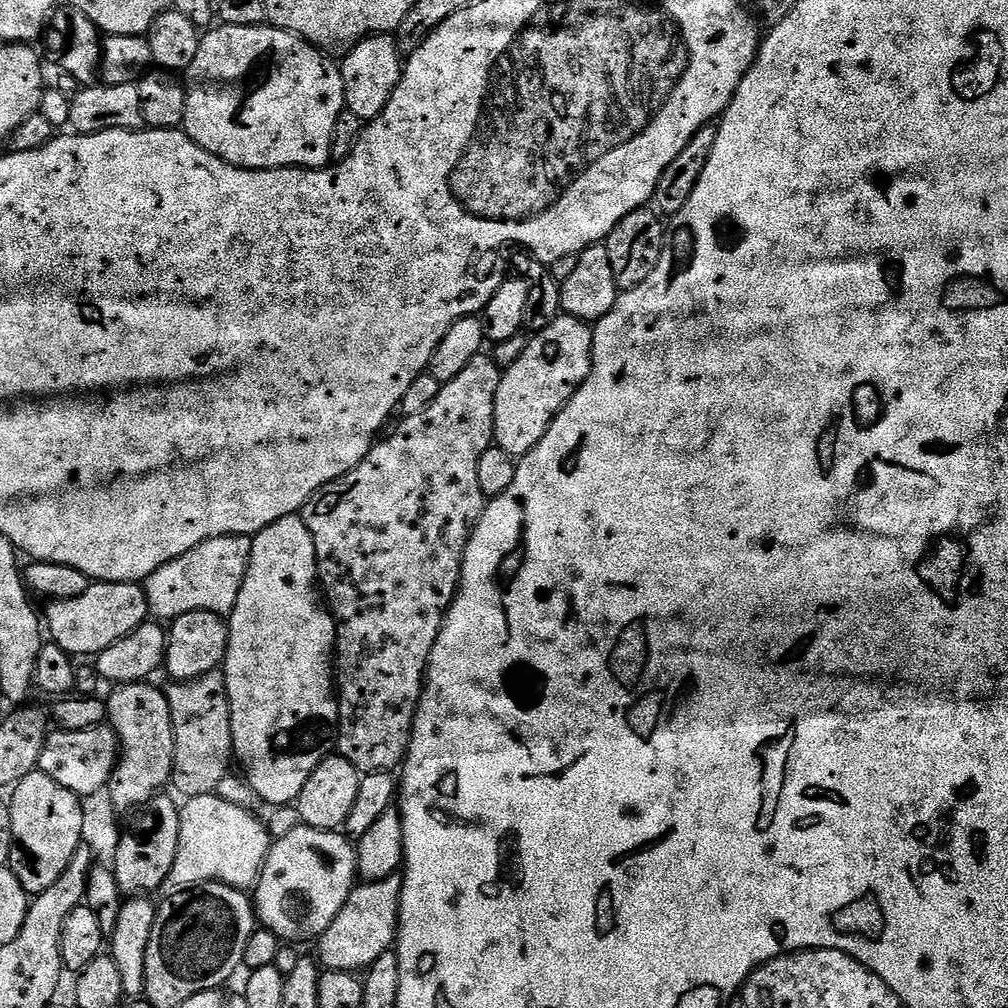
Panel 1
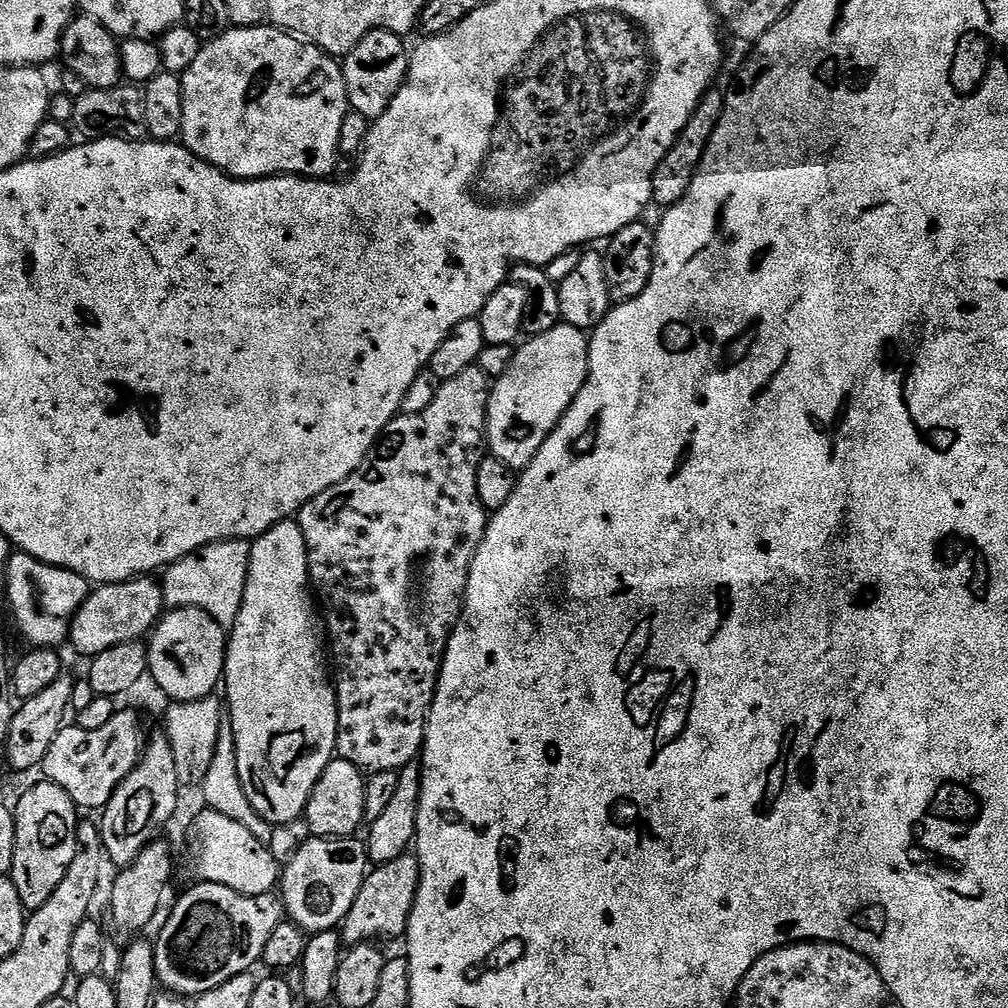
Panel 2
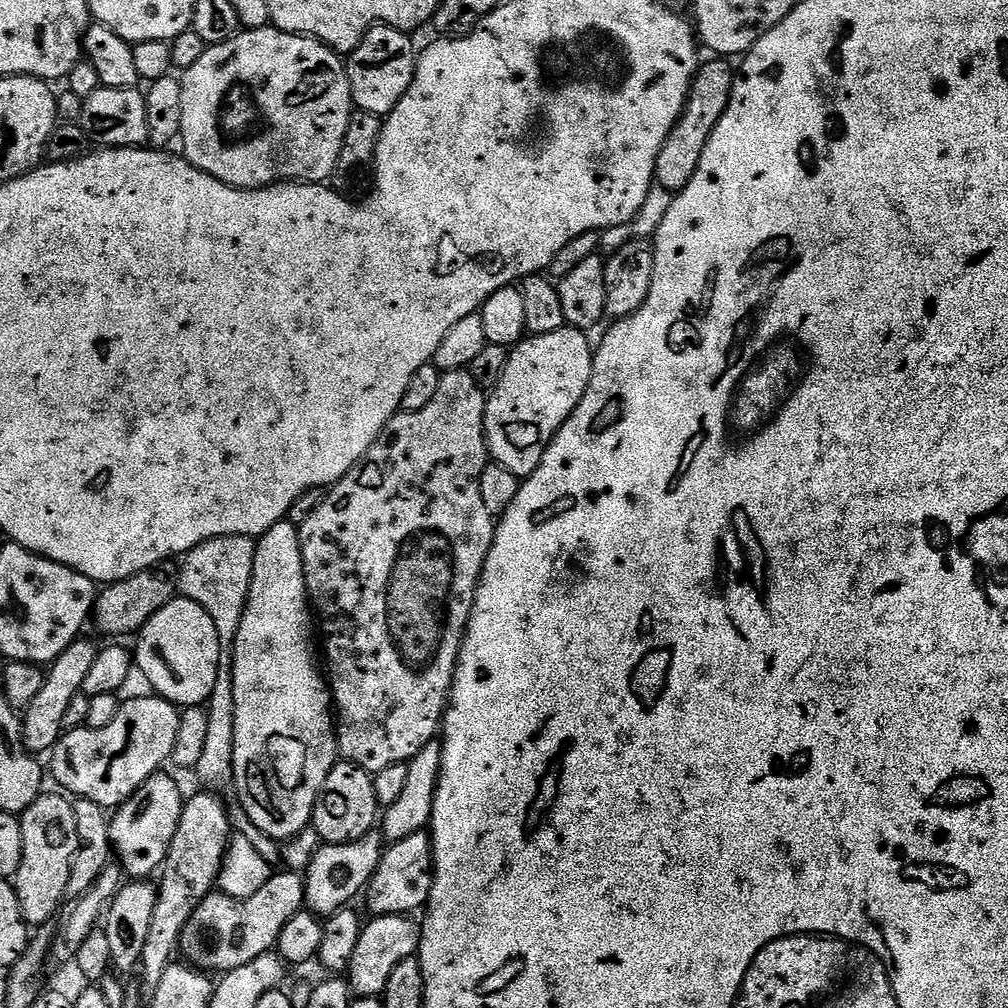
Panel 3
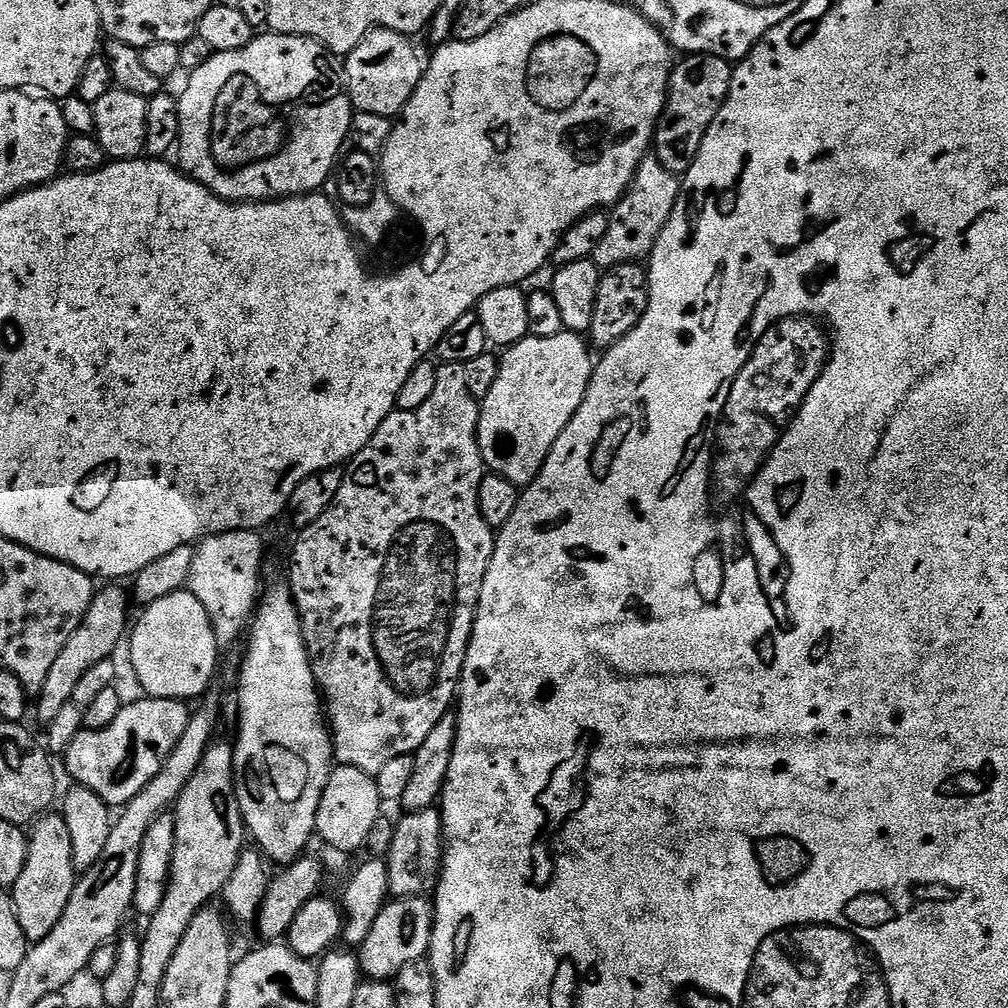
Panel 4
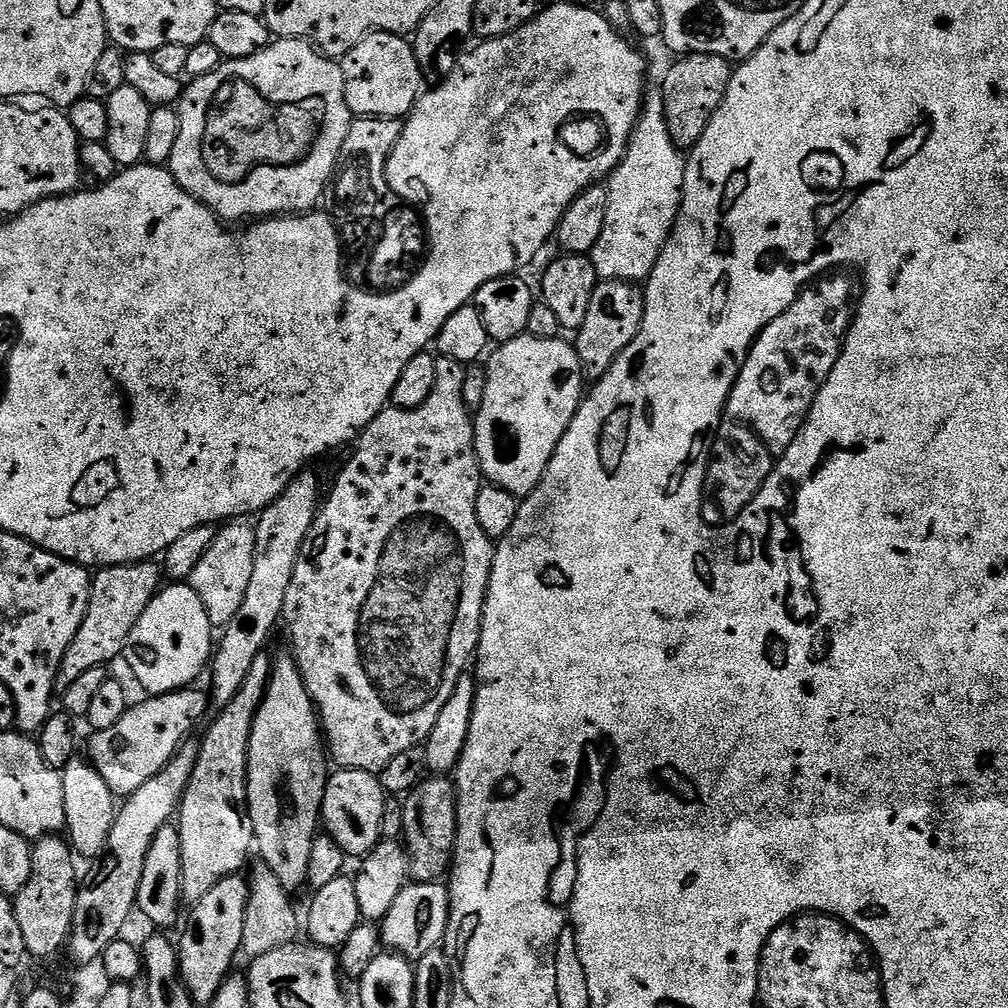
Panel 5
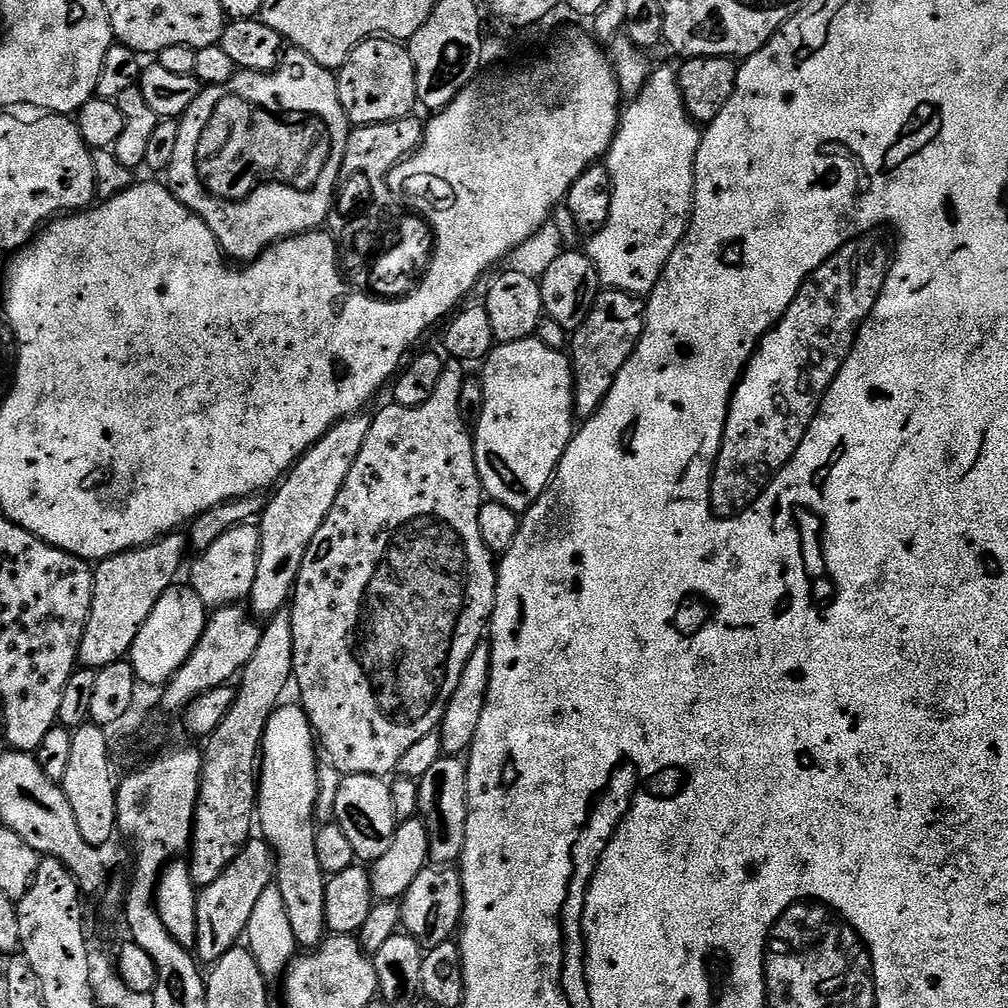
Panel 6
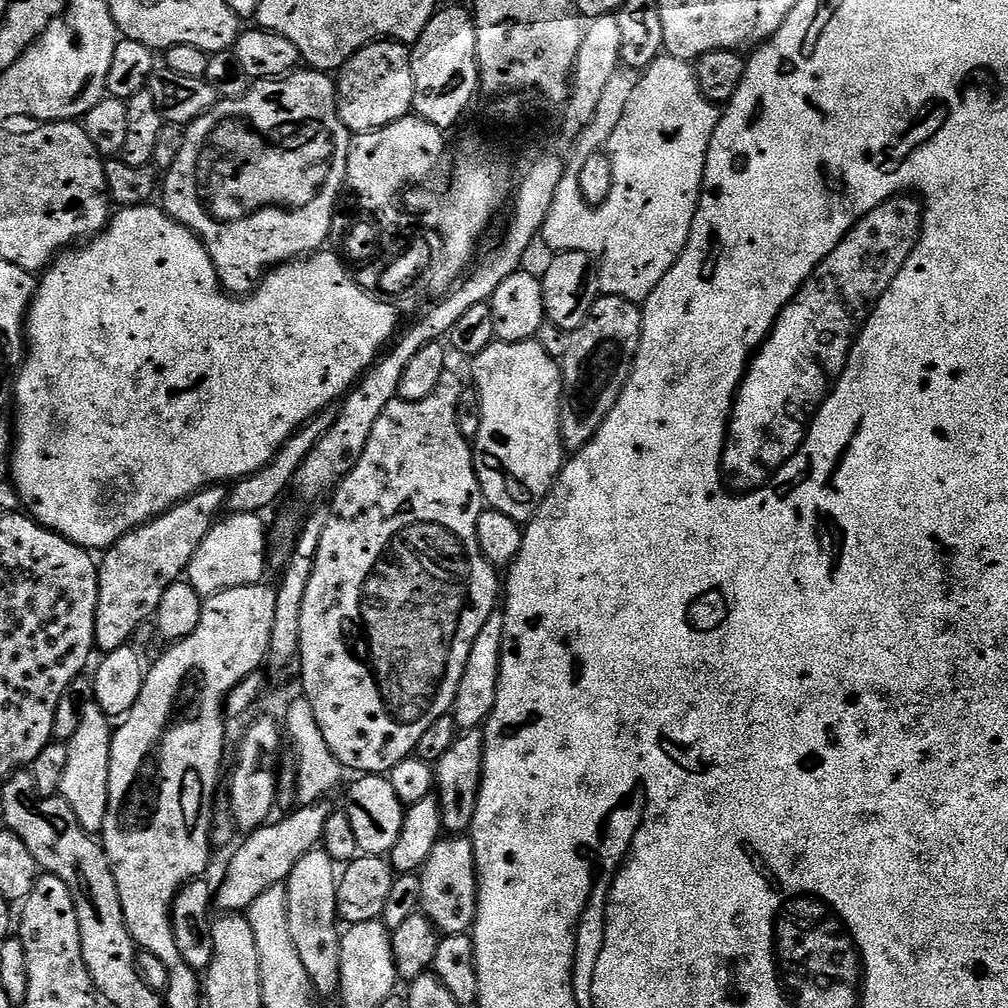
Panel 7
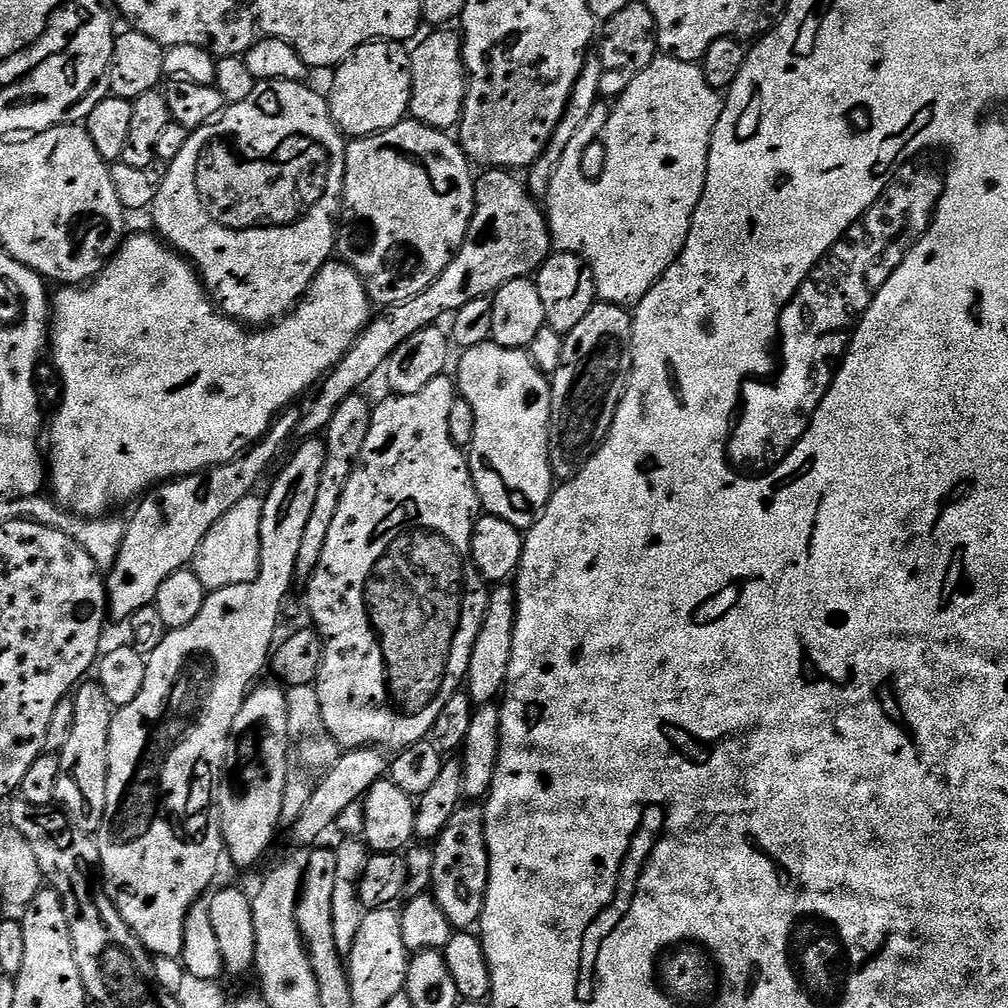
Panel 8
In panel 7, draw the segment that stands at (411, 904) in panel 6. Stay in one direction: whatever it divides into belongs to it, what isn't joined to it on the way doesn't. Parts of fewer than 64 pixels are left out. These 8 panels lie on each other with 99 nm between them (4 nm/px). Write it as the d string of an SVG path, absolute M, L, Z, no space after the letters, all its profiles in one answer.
M464 834L442 838L430 850L424 867L420 869L422 894L420 912L444 936L465 934L476 922L476 859L471 839Z

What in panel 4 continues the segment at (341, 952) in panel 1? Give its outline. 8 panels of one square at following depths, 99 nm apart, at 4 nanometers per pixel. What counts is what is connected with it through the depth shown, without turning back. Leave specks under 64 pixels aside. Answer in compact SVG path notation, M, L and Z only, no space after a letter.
M439 807L409 812L395 821L394 842L386 857L390 874L389 893L393 897L423 896L435 893L444 868L444 823Z

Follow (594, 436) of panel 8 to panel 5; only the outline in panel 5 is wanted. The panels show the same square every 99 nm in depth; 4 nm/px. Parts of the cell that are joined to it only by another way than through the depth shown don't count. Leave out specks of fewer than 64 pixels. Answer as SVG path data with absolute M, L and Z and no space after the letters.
M600 280L594 290L594 298L590 298L590 311L586 314L586 322L574 334L574 347L580 365L584 367L584 375L589 381L601 380L614 366L618 354L634 342L644 317L644 288L626 280Z

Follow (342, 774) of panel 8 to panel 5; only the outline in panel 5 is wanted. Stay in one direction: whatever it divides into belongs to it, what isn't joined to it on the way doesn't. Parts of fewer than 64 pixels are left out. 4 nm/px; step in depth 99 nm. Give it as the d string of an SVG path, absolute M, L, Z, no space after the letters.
M237 874L222 878L218 886L198 903L191 905L188 925L178 939L180 978L193 1005L211 1005L222 982L233 971L232 963L242 952L242 926L246 922L248 880Z

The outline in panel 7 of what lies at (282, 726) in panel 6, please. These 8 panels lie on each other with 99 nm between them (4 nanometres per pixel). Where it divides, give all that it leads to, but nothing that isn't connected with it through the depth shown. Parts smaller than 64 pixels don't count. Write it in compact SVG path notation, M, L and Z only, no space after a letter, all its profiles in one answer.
M323 850L307 852L294 866L286 881L286 906L288 907L288 921L290 922L290 939L298 949L298 958L306 966L306 974L310 978L315 995L335 997L340 991L340 937L341 929L336 929L338 917L336 914L336 882L338 879L338 865L331 860Z

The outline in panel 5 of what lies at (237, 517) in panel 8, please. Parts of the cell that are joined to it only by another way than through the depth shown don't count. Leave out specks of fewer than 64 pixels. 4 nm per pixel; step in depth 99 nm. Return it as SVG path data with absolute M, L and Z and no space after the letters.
M228 522L217 531L214 542L206 554L202 554L198 566L194 566L190 583L194 594L202 598L202 606L206 606L206 614L210 618L213 629L223 629L238 614L242 602L246 598L246 589L254 575L254 546L256 545L256 529L248 522Z

